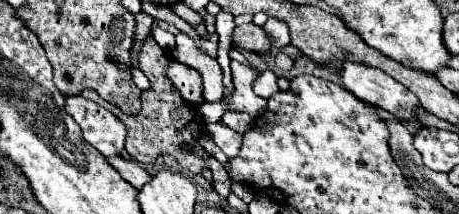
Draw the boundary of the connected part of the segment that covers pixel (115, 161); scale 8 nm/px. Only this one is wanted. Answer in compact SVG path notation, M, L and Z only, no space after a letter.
M112 156L112 158L106 158L106 160L108 160L108 162L118 170L118 174L120 174L126 182L130 182L136 190L142 188L146 180L150 180L150 174L148 174L144 168L140 168L138 162L134 162L134 160L124 160L122 156Z

